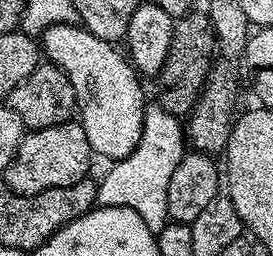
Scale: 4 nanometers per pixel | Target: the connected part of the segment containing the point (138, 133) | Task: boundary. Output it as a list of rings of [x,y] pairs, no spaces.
[[[75,23],[49,26],[41,34],[41,48],[48,62],[67,73],[71,81],[75,89],[79,122],[94,154],[100,158],[107,157],[109,161],[129,156],[142,136],[147,100],[141,87],[142,80],[128,58],[114,44],[95,37]]]

